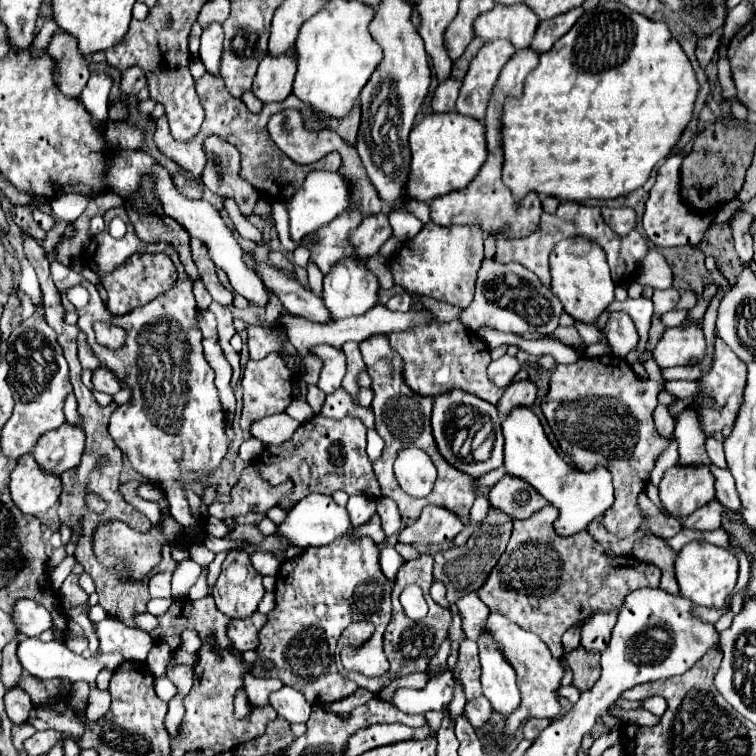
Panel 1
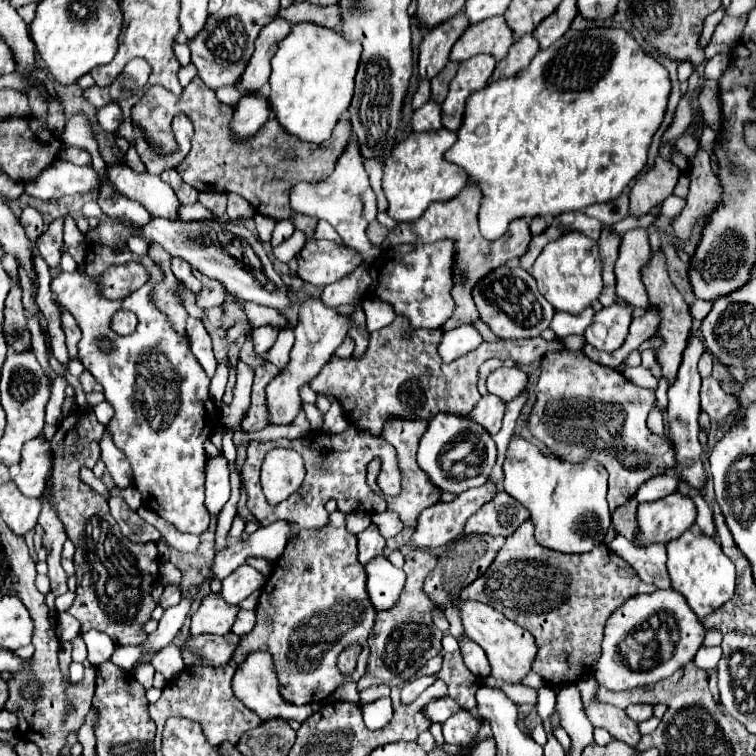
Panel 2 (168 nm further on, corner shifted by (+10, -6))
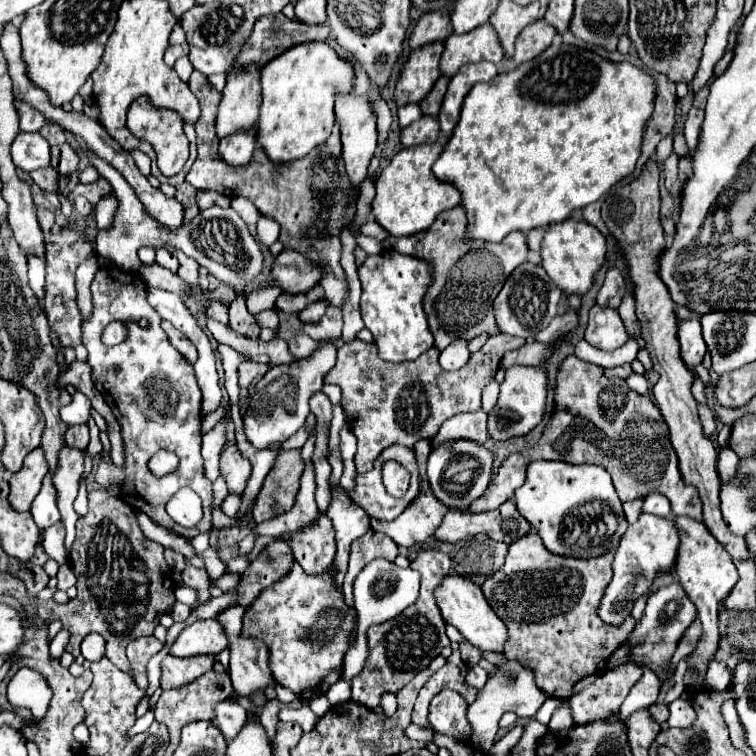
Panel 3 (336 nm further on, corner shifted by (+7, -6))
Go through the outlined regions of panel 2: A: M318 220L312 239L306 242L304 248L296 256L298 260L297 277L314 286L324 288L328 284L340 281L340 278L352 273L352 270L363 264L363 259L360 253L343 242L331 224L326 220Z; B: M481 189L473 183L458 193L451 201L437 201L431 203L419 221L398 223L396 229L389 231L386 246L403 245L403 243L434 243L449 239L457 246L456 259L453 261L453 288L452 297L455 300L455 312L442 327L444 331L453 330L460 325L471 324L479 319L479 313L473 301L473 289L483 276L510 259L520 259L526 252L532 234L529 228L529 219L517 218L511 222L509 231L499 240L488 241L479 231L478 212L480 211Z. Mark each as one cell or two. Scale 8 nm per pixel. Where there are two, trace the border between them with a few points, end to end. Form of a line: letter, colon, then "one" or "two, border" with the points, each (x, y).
A: two, border (312, 239), (329, 239), (335, 243), (343, 243)
B: one

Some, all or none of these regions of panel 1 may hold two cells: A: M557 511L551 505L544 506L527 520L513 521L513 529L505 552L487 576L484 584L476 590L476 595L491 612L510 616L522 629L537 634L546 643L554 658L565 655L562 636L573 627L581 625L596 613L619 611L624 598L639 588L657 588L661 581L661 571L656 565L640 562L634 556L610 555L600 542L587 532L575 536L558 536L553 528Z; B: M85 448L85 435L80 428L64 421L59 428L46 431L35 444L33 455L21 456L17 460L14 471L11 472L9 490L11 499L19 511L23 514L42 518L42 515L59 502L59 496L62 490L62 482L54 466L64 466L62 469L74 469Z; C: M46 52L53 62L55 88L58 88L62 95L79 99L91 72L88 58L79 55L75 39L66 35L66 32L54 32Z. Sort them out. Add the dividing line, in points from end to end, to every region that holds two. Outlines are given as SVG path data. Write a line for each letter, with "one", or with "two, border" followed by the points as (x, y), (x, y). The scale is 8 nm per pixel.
A: one
B: two, border (33, 455), (33, 459), (47, 474), (57, 475)
C: one

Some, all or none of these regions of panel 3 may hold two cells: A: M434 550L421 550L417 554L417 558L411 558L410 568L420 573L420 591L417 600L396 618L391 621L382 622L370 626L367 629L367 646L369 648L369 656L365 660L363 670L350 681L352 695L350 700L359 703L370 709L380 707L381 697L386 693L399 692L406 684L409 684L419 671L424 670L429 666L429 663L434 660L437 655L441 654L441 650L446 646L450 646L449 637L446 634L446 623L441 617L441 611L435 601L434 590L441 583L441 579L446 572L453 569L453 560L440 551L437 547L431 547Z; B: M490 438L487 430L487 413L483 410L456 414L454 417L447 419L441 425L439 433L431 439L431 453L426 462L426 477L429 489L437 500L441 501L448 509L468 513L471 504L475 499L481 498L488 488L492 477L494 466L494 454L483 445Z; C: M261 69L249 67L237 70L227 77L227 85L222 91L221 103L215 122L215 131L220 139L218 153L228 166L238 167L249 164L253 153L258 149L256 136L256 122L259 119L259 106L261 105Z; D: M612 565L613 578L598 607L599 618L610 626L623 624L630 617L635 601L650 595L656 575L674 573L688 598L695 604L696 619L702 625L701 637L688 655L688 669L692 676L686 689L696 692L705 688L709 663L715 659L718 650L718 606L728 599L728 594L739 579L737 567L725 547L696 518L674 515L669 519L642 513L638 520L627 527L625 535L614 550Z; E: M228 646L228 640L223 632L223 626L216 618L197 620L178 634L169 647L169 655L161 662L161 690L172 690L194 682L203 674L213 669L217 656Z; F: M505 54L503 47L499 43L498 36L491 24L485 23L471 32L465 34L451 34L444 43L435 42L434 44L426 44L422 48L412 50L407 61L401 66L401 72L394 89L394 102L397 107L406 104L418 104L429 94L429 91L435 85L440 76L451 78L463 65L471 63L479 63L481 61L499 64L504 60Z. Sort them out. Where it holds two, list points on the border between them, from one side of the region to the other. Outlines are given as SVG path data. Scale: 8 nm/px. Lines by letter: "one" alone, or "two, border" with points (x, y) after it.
A: one
B: two, border (482, 445), (471, 439), (455, 439), (444, 441), (432, 449)
C: two, border (254, 128), (239, 130), (220, 139)
D: two, border (672, 519), (679, 536), (679, 545), (673, 571)
E: two, border (169, 655), (190, 657), (207, 654), (215, 659)
F: two, border (444, 43), (438, 62), (440, 75)

